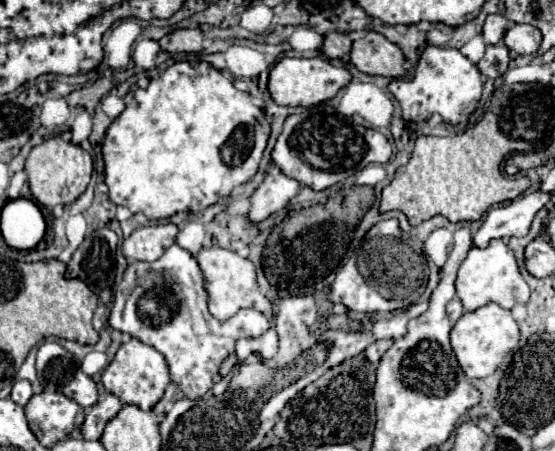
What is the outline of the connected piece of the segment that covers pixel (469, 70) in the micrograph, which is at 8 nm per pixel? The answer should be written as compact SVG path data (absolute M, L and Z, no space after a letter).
M426 46L418 58L416 74L412 80L392 80L388 90L398 100L402 118L406 122L424 122L432 114L440 114L444 122L458 124L470 118L476 110L482 96L484 78L478 72L476 64L472 64L460 50L442 48L442 46Z

